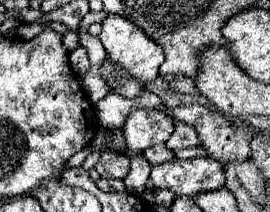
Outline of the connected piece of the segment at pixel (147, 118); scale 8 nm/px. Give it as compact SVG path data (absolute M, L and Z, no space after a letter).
M136 109L130 111L130 115L126 117L122 133L128 149L132 149L134 153L142 153L156 143L166 143L170 139L172 127L172 117L168 117L166 113L152 109Z

